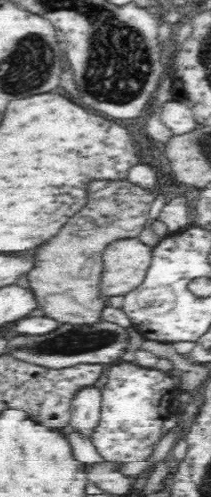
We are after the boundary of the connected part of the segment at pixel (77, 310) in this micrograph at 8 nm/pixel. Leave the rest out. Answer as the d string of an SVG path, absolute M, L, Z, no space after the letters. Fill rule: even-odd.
M95 181L91 185L91 197L87 209L81 209L53 239L47 241L41 249L34 250L37 255L37 265L27 274L27 281L31 287L30 291L35 298L36 313L46 318L55 320L62 324L82 328L85 326L94 327L103 322L102 309L105 307L102 294L99 293L101 285L101 253L107 245L111 245L117 239L137 238L145 229L145 223L149 217L151 203L156 197L156 192L148 192L128 181L119 183L107 183L107 181Z

